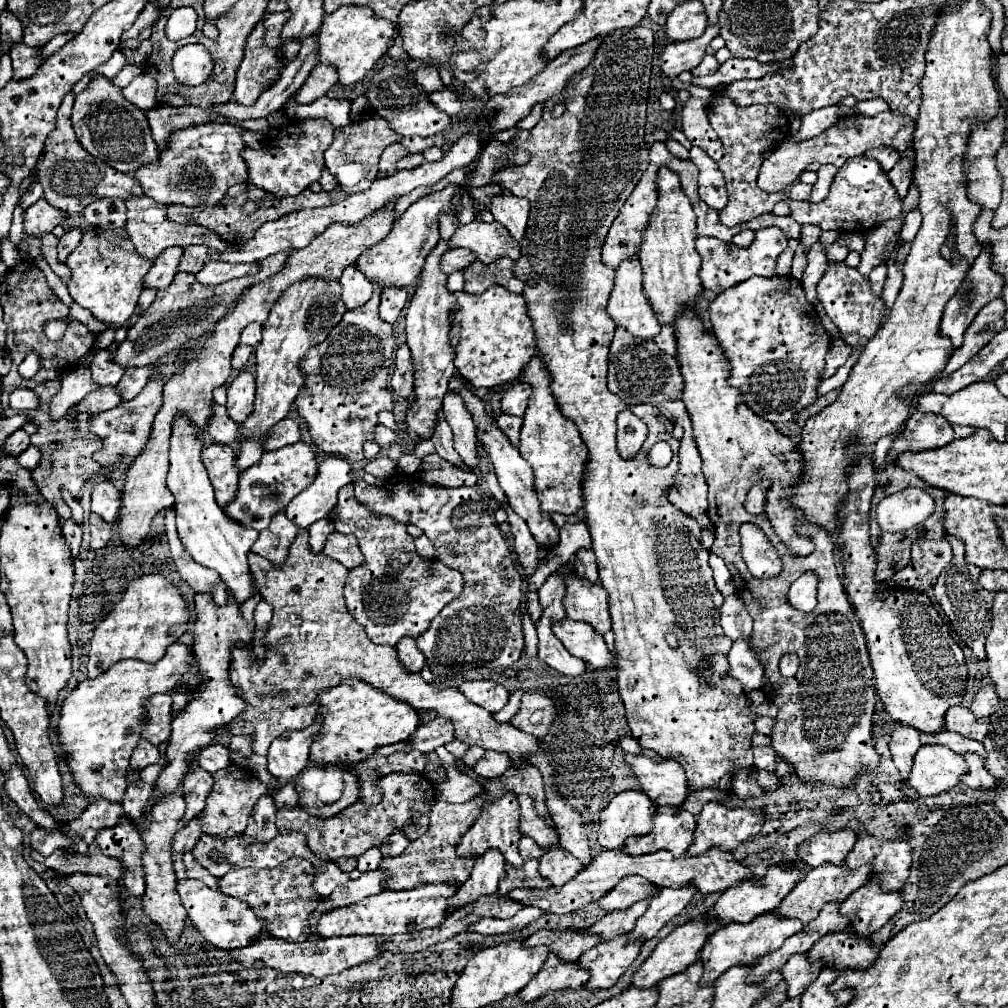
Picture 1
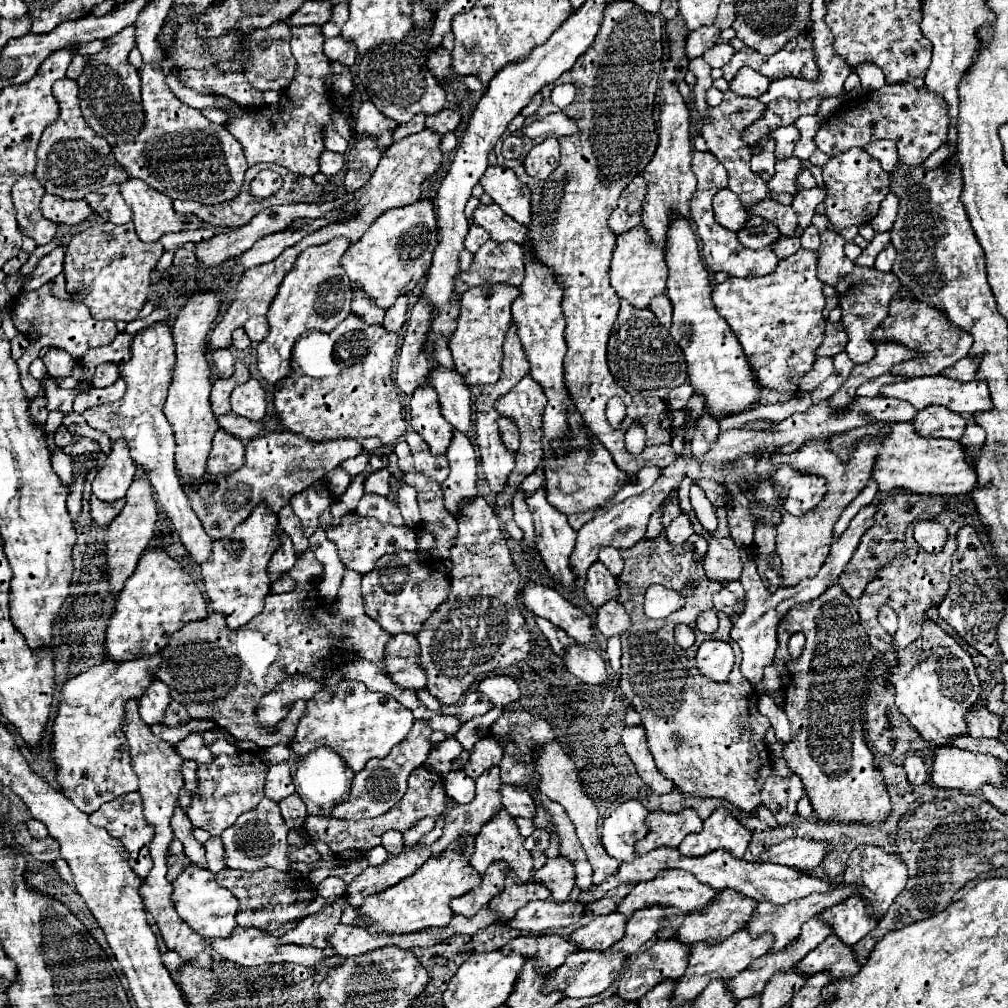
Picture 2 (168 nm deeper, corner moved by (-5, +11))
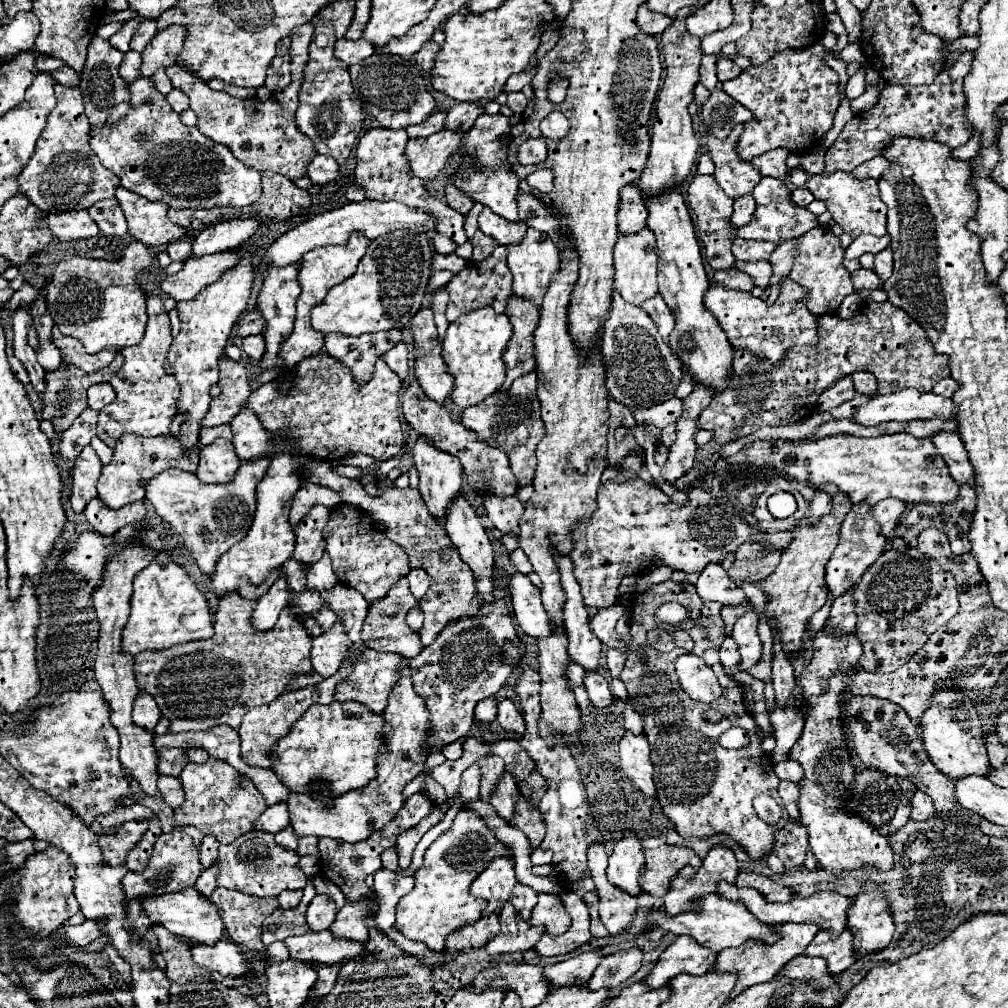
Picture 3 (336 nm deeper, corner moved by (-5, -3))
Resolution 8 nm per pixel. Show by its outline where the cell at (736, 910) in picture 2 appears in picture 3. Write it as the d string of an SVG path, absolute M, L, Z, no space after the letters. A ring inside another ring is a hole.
M677 936L673 944L665 948L659 956L659 962L647 976L647 984L651 988L665 986L673 976L681 972L689 972L693 976L701 976L711 970L717 962L717 952L701 946L691 936Z

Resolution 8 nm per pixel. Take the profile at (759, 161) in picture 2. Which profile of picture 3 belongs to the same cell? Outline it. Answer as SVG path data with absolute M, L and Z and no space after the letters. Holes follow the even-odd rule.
M763 176L759 184L753 188L753 198L757 202L757 210L753 214L753 220L747 226L741 226L737 236L739 238L755 238L755 240L771 240L781 242L789 240L793 236L803 236L807 230L817 226L817 216L813 216L809 210L799 210L791 204L791 196L783 194L783 184L777 178Z

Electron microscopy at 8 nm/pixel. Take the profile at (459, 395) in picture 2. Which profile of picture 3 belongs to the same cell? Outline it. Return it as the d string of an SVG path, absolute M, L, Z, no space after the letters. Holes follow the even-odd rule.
M421 308L411 320L411 332L415 340L415 376L423 392L437 404L451 402L453 376L441 358L441 346L437 344L437 328L431 308Z

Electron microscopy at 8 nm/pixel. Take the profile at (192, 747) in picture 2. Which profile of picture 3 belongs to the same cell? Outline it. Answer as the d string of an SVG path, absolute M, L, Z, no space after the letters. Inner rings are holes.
M161 748L161 774L179 776L189 762L185 748Z

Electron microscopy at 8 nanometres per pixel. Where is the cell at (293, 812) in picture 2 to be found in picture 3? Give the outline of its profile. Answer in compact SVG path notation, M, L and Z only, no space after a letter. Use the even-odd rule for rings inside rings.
M287 826L287 828L279 830L275 834L275 840L277 840L277 844L283 844L289 850L297 850L297 846L299 846L299 836L293 832L293 826Z

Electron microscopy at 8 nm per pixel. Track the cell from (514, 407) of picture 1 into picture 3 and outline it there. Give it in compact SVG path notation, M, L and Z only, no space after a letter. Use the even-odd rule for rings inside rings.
M529 372L517 378L509 392L495 392L489 400L481 402L479 406L463 410L463 424L465 428L475 430L483 440L497 444L503 452L507 452L511 460L511 470L519 480L519 486L531 486L533 472L535 472L535 448L543 440L543 420L539 416L539 400L537 400L537 372Z

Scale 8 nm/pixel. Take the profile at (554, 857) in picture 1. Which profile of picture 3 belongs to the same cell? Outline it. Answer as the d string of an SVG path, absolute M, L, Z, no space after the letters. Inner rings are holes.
M537 894L539 902L533 908L533 914L529 918L529 924L533 926L543 926L551 934L561 934L565 928L569 928L571 918L559 898L559 894Z

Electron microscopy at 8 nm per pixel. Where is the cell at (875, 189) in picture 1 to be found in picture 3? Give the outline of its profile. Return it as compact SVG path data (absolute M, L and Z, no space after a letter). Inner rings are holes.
M831 172L831 174L813 174L807 180L807 188L813 192L815 198L823 198L827 210L833 214L833 220L843 228L845 234L857 238L861 234L883 236L887 234L887 208L879 196L877 180L859 180L851 172Z

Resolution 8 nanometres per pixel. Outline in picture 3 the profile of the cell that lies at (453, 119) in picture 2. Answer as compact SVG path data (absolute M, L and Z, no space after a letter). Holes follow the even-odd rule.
M461 102L449 110L447 120L445 120L445 128L465 134L475 124L479 114L483 114L481 106L477 106L473 102Z

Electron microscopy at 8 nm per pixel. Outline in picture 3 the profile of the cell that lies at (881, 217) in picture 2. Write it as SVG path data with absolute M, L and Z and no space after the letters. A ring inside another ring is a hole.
M859 236L851 242L851 246L845 250L845 258L847 260L855 260L859 256L863 256L865 252L871 252L871 254L879 254L881 250L885 250L887 246L891 244L891 238L889 236L883 236L883 238L877 238L877 236Z

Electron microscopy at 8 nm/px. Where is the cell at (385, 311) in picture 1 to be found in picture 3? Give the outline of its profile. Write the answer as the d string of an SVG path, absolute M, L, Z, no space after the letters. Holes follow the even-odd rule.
M397 342L387 354L385 354L385 362L389 364L389 368L393 372L397 372L401 376L401 380L405 380L407 376L407 362L409 362L409 348L405 342Z

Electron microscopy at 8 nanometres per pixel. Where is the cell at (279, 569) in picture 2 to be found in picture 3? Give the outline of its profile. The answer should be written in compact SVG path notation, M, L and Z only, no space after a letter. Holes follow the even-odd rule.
M279 570L279 578L273 582L273 586L259 598L259 604L253 612L253 626L257 630L269 630L277 622L277 616L281 608L289 604L289 590L287 590L287 580L285 572Z

